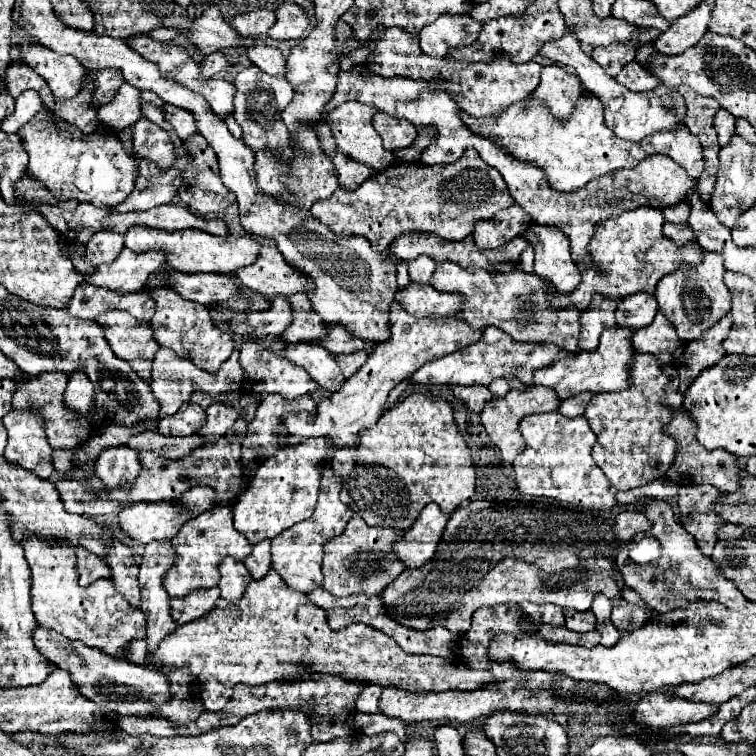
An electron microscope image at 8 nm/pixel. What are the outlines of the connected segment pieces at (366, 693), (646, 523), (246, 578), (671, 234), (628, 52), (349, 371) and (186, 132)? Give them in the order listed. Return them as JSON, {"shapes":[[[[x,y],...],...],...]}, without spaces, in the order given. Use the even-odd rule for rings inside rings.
{"shapes":[[[[366,687],[362,693],[356,695],[356,711],[362,713],[376,713],[378,711],[378,699],[380,699],[382,687]]],[[[624,511],[616,517],[612,530],[619,541],[627,543],[633,541],[636,535],[650,531],[650,527],[652,527],[652,521],[646,519],[642,511]]],[[[222,561],[220,563],[220,581],[218,581],[218,589],[220,589],[220,597],[226,599],[228,603],[236,603],[242,599],[246,585],[252,581],[252,577],[248,575],[248,569],[244,567],[244,563],[240,561]]],[[[666,221],[664,223],[664,237],[672,239],[678,247],[682,247],[686,243],[696,243],[696,237],[694,237],[694,233],[692,233],[692,229],[688,227],[686,221],[680,221],[680,223]]],[[[644,29],[636,35],[632,35],[632,39],[626,41],[626,43],[612,43],[608,47],[596,47],[592,51],[592,59],[596,59],[596,63],[600,67],[604,67],[604,71],[608,75],[616,77],[622,71],[624,65],[628,65],[636,59],[636,47],[640,43],[652,43],[658,37],[660,37],[660,31]]],[[[356,351],[356,355],[340,355],[340,359],[336,359],[336,361],[338,361],[344,377],[350,379],[366,363],[366,359],[368,359],[366,351]]],[[[162,105],[162,113],[180,139],[188,139],[190,135],[196,133],[194,119],[192,115],[188,115],[188,111],[180,111],[180,107],[172,107],[172,105]]]]}

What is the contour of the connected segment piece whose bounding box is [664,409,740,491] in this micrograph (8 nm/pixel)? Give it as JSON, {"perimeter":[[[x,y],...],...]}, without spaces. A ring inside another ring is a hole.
{"perimeter":[[[680,409],[676,413],[676,417],[672,419],[672,423],[668,423],[664,427],[664,431],[678,443],[676,445],[676,459],[672,463],[672,467],[668,469],[666,477],[678,485],[684,483],[710,483],[714,487],[718,487],[720,491],[736,491],[738,487],[738,459],[734,455],[728,455],[724,451],[704,451],[704,447],[700,447],[700,443],[696,443],[696,437],[692,435],[692,431],[696,429],[694,423],[688,423],[688,415],[682,413],[684,409]]]}

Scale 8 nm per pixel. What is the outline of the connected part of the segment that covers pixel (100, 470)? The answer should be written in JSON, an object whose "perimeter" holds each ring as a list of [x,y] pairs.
{"perimeter":[[[126,445],[104,451],[104,455],[100,455],[96,463],[96,477],[108,489],[132,487],[140,471],[142,471],[142,465],[138,461],[138,453]]]}

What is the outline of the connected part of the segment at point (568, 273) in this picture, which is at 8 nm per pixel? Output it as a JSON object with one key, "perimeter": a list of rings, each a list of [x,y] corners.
{"perimeter":[[[530,223],[522,237],[534,247],[536,275],[548,277],[560,293],[574,291],[580,283],[580,271],[570,257],[570,241],[564,231]]]}

